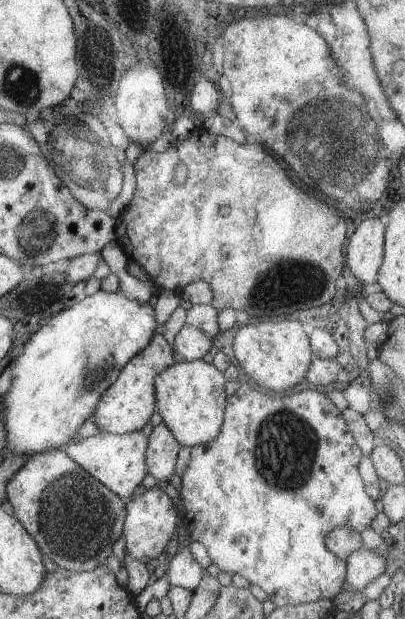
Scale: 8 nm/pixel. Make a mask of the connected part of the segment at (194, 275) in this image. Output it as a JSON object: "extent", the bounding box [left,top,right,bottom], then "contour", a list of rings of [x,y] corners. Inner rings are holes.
{"extent":[116,127,348,319],"contour":[[[196,127],[186,140],[175,140],[168,150],[158,153],[151,148],[145,149],[142,156],[133,164],[135,170],[136,190],[132,196],[132,202],[122,211],[118,217],[116,225],[116,240],[119,242],[121,249],[128,256],[129,261],[145,268],[149,273],[149,279],[155,284],[158,290],[173,290],[177,293],[181,292],[185,286],[190,283],[204,281],[210,285],[212,289],[212,302],[210,306],[214,306],[216,310],[240,308],[248,313],[251,319],[266,319],[264,316],[282,316],[282,314],[291,314],[297,310],[306,310],[322,306],[330,302],[336,294],[336,278],[342,274],[344,270],[344,246],[348,242],[348,226],[346,220],[338,212],[337,206],[330,202],[324,201],[322,198],[318,200],[314,194],[309,194],[306,190],[302,190],[291,178],[286,166],[277,159],[268,149],[265,149],[261,143],[253,140],[239,144],[225,136],[210,134],[206,130]],[[184,164],[186,166],[186,182],[182,186],[174,184],[174,172],[176,168]]]}

